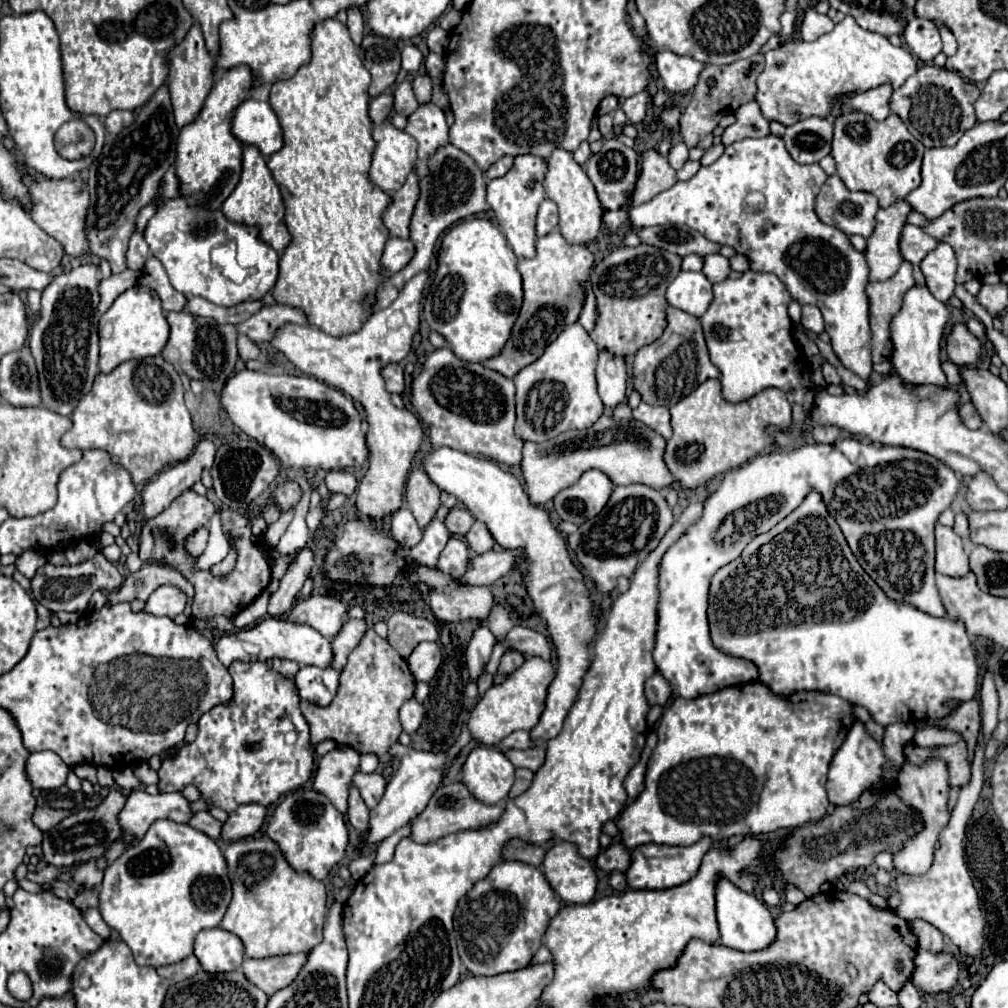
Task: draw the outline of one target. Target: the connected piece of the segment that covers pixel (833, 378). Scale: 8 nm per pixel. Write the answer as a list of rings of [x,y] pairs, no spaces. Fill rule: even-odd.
[[[827,360],[823,362],[823,366],[821,366],[821,370],[823,370],[823,378],[825,378],[825,382],[827,384],[841,384],[841,376],[837,374],[837,370],[835,370],[835,366],[833,364],[829,364]]]

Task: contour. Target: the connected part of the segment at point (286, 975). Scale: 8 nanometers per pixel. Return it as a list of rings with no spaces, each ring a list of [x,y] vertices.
[[[287,954],[287,956],[273,956],[263,960],[243,960],[241,970],[245,978],[261,988],[267,996],[273,992],[289,986],[299,970],[303,968],[307,954]]]

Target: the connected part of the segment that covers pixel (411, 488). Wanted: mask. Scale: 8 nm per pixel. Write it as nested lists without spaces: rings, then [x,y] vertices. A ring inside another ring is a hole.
[[[413,468],[407,482],[407,506],[411,508],[417,524],[425,528],[439,508],[439,488],[425,476],[423,468]]]

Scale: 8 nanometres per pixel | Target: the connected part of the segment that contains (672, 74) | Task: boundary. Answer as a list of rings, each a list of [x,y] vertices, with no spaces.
[[[669,50],[659,52],[655,56],[659,78],[665,86],[665,90],[673,94],[683,94],[691,90],[697,84],[699,72],[703,70],[703,64],[689,58],[689,56],[677,56]]]

